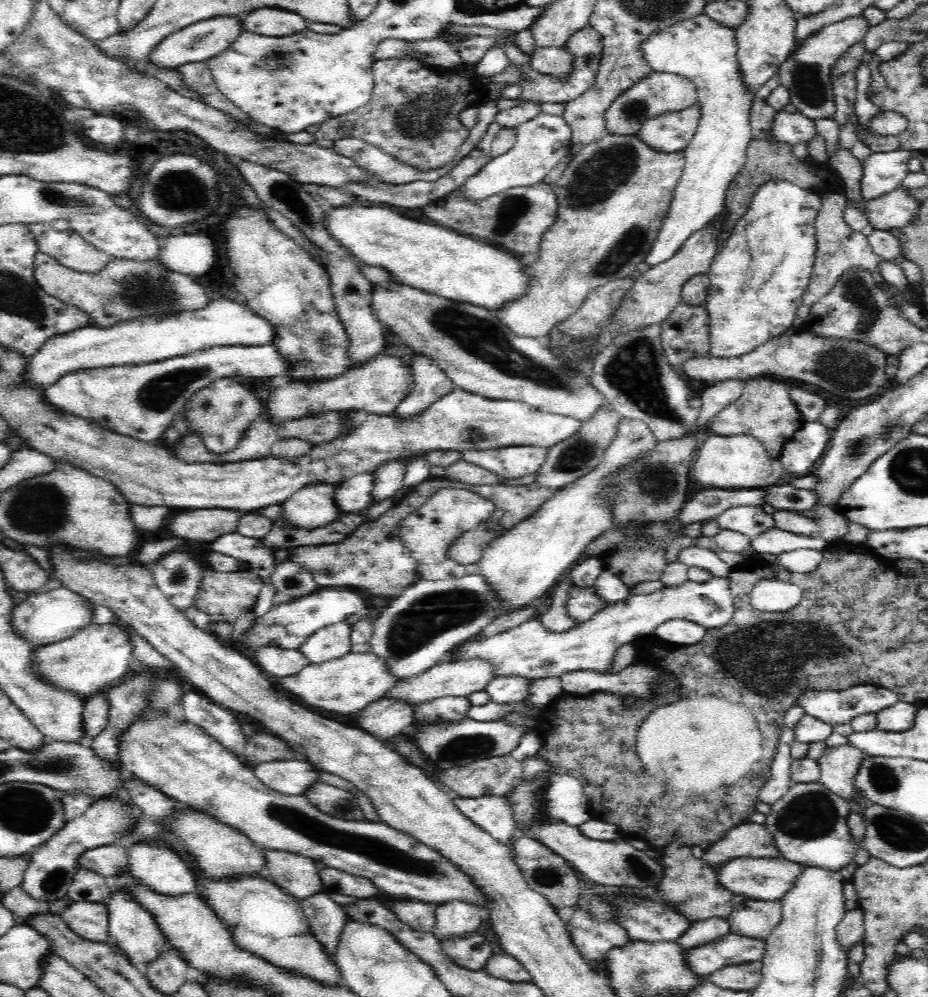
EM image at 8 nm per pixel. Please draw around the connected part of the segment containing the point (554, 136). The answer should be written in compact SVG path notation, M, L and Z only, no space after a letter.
M540 113L532 120L520 124L517 128L515 146L502 157L492 158L478 175L468 178L457 191L463 192L468 199L483 199L518 186L532 186L544 182L544 178L556 168L556 164L571 150L572 129L563 115Z

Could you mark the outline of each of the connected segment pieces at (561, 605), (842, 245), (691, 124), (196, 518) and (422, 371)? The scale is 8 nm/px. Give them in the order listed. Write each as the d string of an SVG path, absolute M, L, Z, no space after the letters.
M564 573L559 581L551 588L550 601L538 614L544 629L554 633L564 633L580 626L578 621L568 617L565 607L570 589L574 587L568 573Z
M838 190L832 193L823 193L822 210L818 214L815 222L815 247L816 254L813 262L813 272L808 289L803 294L802 304L811 307L815 302L822 300L832 288L835 288L836 282L844 276L850 269L860 267L867 272L879 272L879 264L884 261L883 258L873 251L867 236L862 232L854 232L844 219L844 210L847 208L848 198L844 190Z
M696 102L679 113L666 113L648 118L638 138L662 153L682 153L695 138L703 107Z
M190 509L188 512L182 512L172 519L170 530L174 536L190 543L211 542L219 536L224 536L224 534L237 532L238 520L242 518L244 513L234 509Z
M416 353L410 365L415 375L415 385L412 392L400 402L399 408L392 412L396 416L416 415L456 388L434 359Z

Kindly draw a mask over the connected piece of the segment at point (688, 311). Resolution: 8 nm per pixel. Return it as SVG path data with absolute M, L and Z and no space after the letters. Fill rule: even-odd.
M680 303L666 320L660 324L660 337L664 345L664 355L668 357L670 366L680 368L688 359L709 355L708 309L705 305L692 306Z

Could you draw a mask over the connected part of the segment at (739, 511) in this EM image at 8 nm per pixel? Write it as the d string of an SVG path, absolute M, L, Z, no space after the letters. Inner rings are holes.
M758 505L734 506L717 516L717 523L726 530L745 534L751 540L774 528L774 517Z

